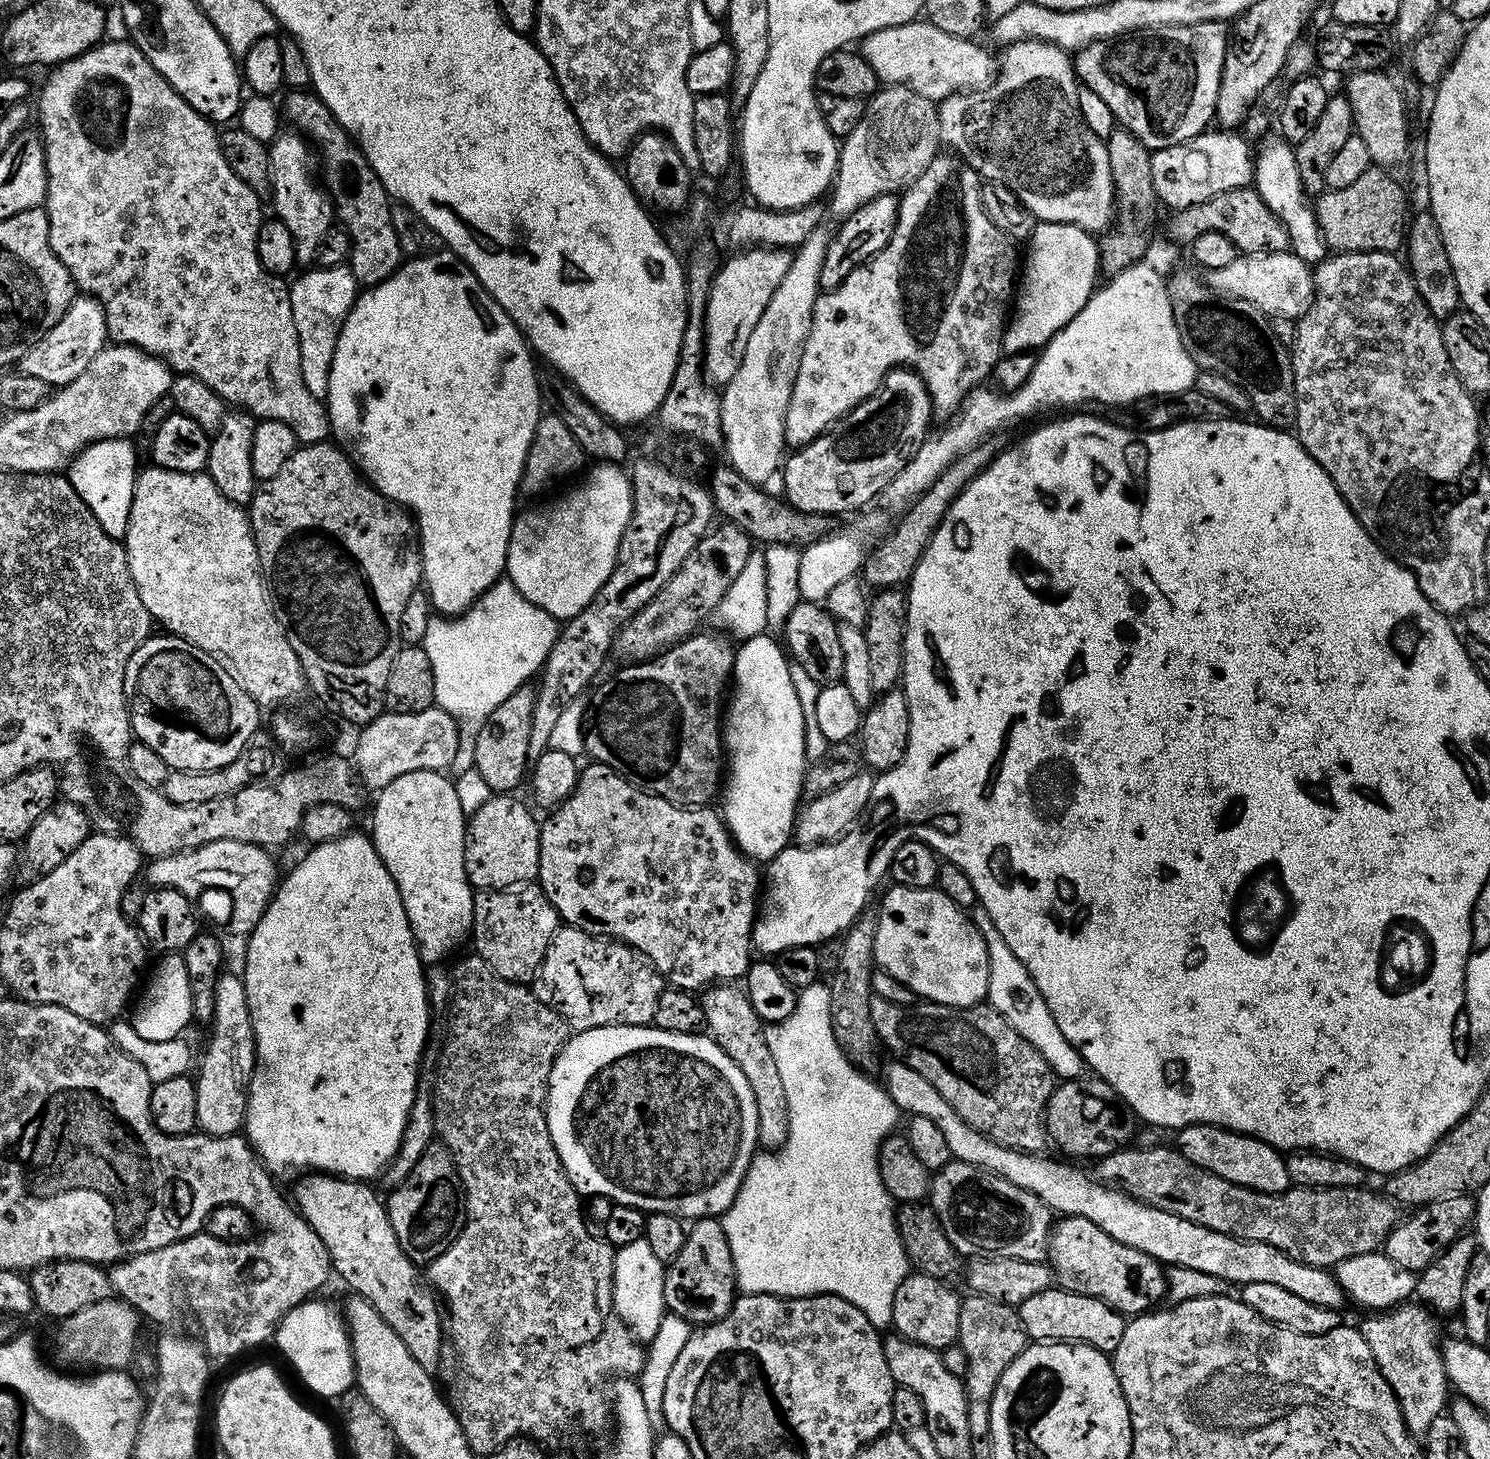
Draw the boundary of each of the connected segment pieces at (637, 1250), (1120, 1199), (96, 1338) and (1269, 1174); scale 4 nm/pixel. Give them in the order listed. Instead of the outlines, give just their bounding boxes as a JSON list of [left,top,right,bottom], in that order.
[[612,1240,666,1342],[958,1123,1346,1310],[52,1298,142,1370],[1175,1124,1290,1192]]

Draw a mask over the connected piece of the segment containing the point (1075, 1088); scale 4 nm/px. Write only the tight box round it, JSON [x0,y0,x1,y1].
[1044,1074,1138,1158]

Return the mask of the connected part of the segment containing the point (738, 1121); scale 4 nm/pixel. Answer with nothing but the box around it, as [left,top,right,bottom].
[546,1024,758,1218]

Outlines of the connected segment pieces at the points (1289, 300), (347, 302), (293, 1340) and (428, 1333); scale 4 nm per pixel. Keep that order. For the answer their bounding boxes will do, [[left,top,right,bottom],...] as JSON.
[[1230,250,1313,320],[287,264,358,398],[274,1298,353,1398],[295,1174,446,1370]]

